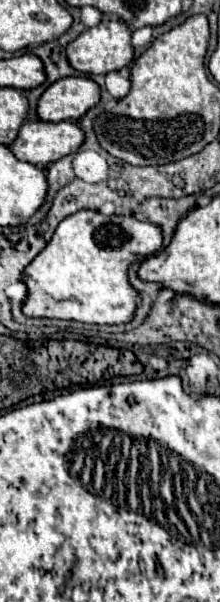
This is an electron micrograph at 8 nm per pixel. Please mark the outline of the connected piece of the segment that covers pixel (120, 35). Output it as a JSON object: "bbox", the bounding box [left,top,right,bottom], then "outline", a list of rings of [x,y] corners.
{"bbox":[66,17,132,75],"outline":[[[116,17],[110,19],[102,19],[100,25],[86,29],[84,33],[80,33],[74,41],[68,43],[66,47],[66,55],[68,55],[68,63],[86,75],[106,75],[110,71],[120,71],[122,67],[132,63],[132,45],[130,45],[130,27],[126,23],[122,23]]]}

